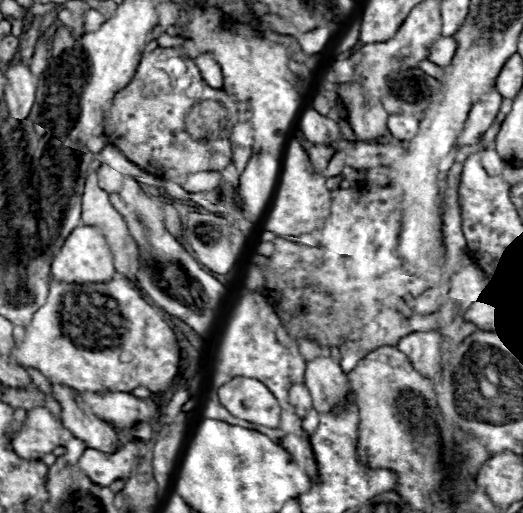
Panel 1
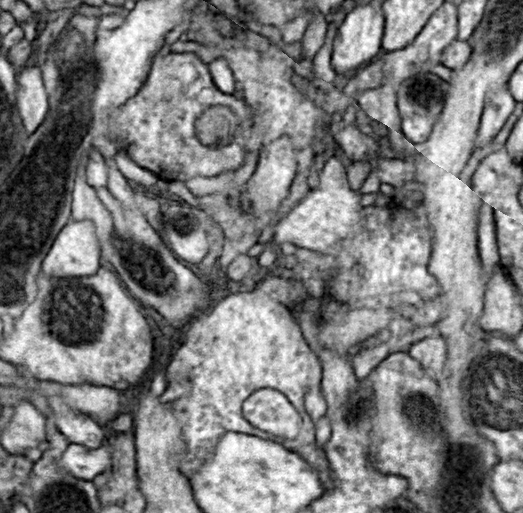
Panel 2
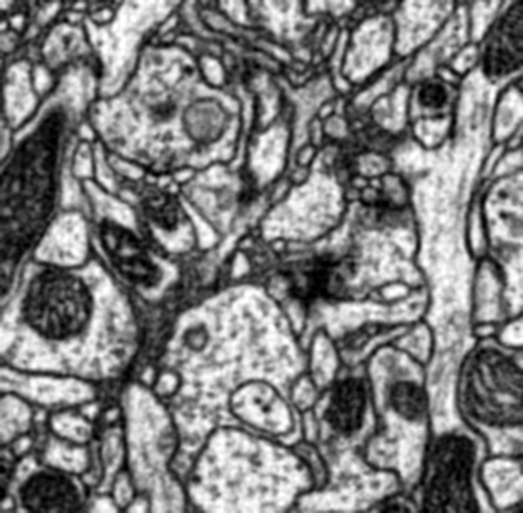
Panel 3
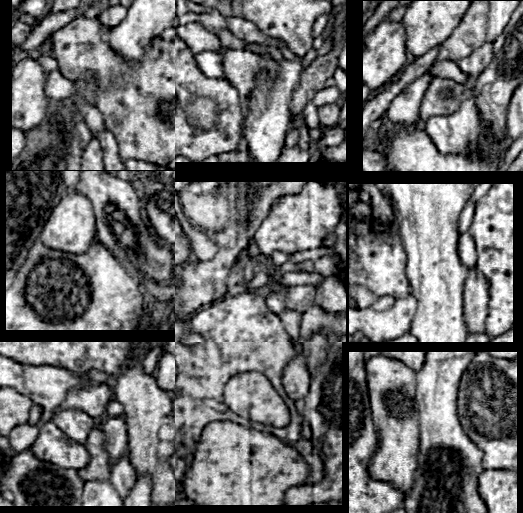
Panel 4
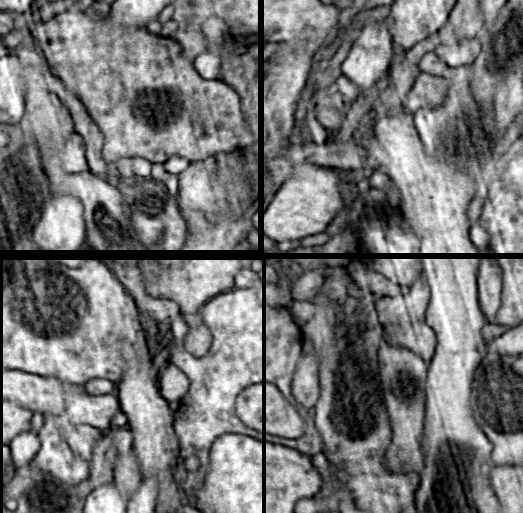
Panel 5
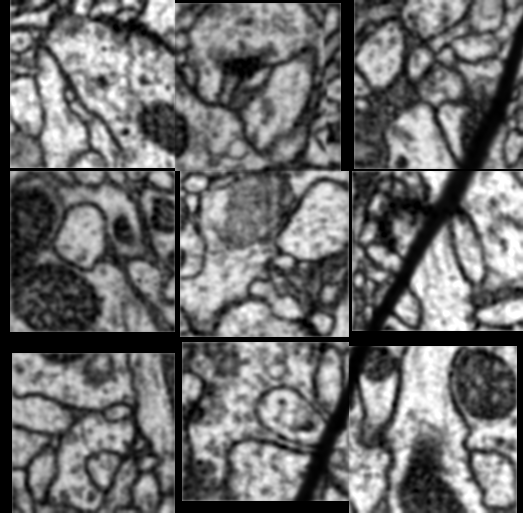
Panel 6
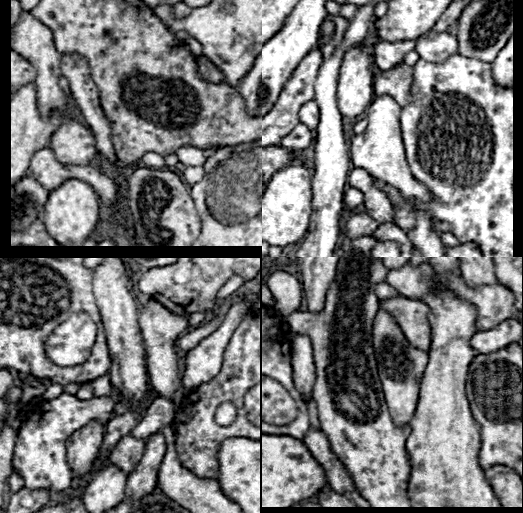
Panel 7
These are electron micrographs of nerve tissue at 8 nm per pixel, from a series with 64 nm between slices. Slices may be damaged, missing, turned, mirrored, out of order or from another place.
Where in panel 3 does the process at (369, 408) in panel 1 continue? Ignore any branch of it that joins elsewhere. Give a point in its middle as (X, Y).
(397, 380)

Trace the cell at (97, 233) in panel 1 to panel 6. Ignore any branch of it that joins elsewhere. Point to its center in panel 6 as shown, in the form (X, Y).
(82, 241)

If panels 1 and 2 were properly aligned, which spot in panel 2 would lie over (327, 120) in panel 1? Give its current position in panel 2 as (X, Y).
(367, 138)

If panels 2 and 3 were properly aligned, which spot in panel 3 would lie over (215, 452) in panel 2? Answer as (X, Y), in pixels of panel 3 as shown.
(203, 446)

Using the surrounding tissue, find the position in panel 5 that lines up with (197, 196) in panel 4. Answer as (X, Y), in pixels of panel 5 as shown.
(196, 178)

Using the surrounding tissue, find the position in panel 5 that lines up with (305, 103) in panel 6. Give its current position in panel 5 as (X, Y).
(305, 79)

